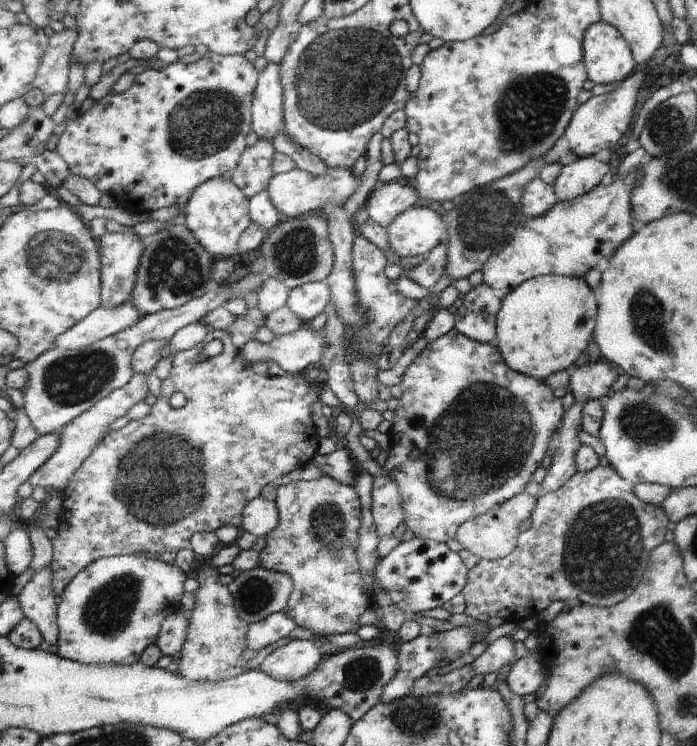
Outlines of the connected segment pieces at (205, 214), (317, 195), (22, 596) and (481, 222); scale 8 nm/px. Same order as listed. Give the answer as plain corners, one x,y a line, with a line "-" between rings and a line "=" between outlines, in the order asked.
211,178
199,185
185,207
185,224
193,236
207,248
216,259
238,258
239,240
251,222
250,198
231,179
=
297,168
286,173
275,174
267,186
271,200
278,207
279,212
289,219
299,218
318,212
325,202
339,202
339,206
345,206
345,202
357,192
361,186
361,177
355,176
353,168
329,168
325,176
313,176
309,172
303,172
=
51,565
46,566
39,572
39,574
33,574
30,581
21,590
18,599
19,604
23,607
23,612
26,617
33,620
39,630
42,631
44,640
50,645
58,646
60,639
60,626
58,624
58,606
60,602
57,602
57,594
55,594
55,588
53,588
53,570
=
564,136
545,156
531,162
523,170
506,176
489,186
472,190
469,194
456,198
454,207
448,211
448,242
447,242
447,266
446,281
461,280
471,276
477,270
482,271
489,258
495,254
501,254
507,244
511,244
511,238
519,226
523,226
528,216
521,208
521,196
525,192
525,186
541,176
545,164
559,163
563,166
573,164
579,160
579,156
571,149
570,142

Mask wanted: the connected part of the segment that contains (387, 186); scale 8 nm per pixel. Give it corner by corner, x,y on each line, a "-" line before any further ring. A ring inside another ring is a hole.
397,180
380,184
365,207
368,218
373,218
377,224
387,229
399,214
420,203
419,194
412,181

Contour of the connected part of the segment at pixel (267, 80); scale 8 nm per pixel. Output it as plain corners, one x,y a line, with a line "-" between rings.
269,63
267,72
260,74
254,105
252,106
252,129
258,139
267,138
267,140
275,140
279,136
279,132
283,130
284,99
285,93
283,92
283,83
281,82
281,66

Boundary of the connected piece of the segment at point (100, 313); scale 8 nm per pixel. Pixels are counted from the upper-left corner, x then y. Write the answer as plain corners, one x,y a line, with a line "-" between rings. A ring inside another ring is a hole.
127,300
117,308
101,306
71,330
61,334
55,342
55,347
61,350
73,350
91,346
99,340
135,326
144,316
143,310
139,310
131,300

